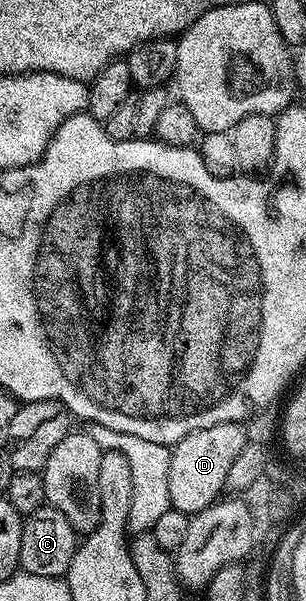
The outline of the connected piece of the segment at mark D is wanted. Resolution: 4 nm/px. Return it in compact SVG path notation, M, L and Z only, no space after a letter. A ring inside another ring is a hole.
M240 421L215 423L211 427L191 431L172 446L167 471L167 491L172 508L192 515L203 511L222 496L221 489L224 490L227 486L231 463L235 463L239 451L243 451L245 446L245 428Z

